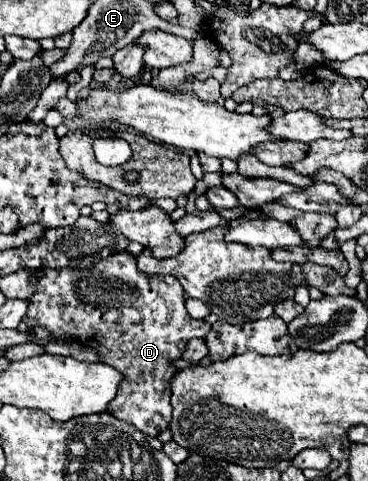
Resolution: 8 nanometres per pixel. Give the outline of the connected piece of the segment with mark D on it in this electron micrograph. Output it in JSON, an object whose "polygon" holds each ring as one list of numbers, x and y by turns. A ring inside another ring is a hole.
{"polygon":[[116,252,108,258,98,260,86,268,40,268,36,270,36,292,28,298,30,308,24,316,28,328,46,328,50,340,78,340,82,346,88,346,98,352,98,360,110,364,122,372,122,382,114,400,108,404,108,412,134,424,142,434,158,436,170,424,170,378,174,376,174,360,180,360,190,338,204,338,210,332,210,324,194,320,188,316,184,306,184,292,174,276,142,276,136,268,136,258,128,252]]}

